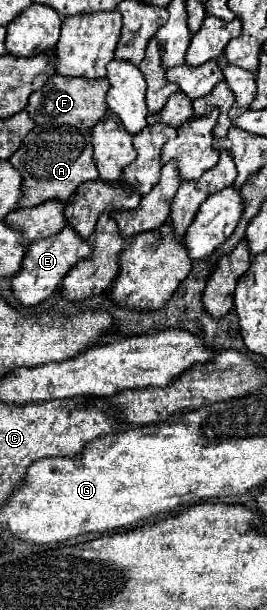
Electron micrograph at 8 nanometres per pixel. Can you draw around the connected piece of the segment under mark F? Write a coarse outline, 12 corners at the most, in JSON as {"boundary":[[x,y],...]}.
{"boundary":[[55,74],[29,96],[39,126],[93,128],[107,78]]}

